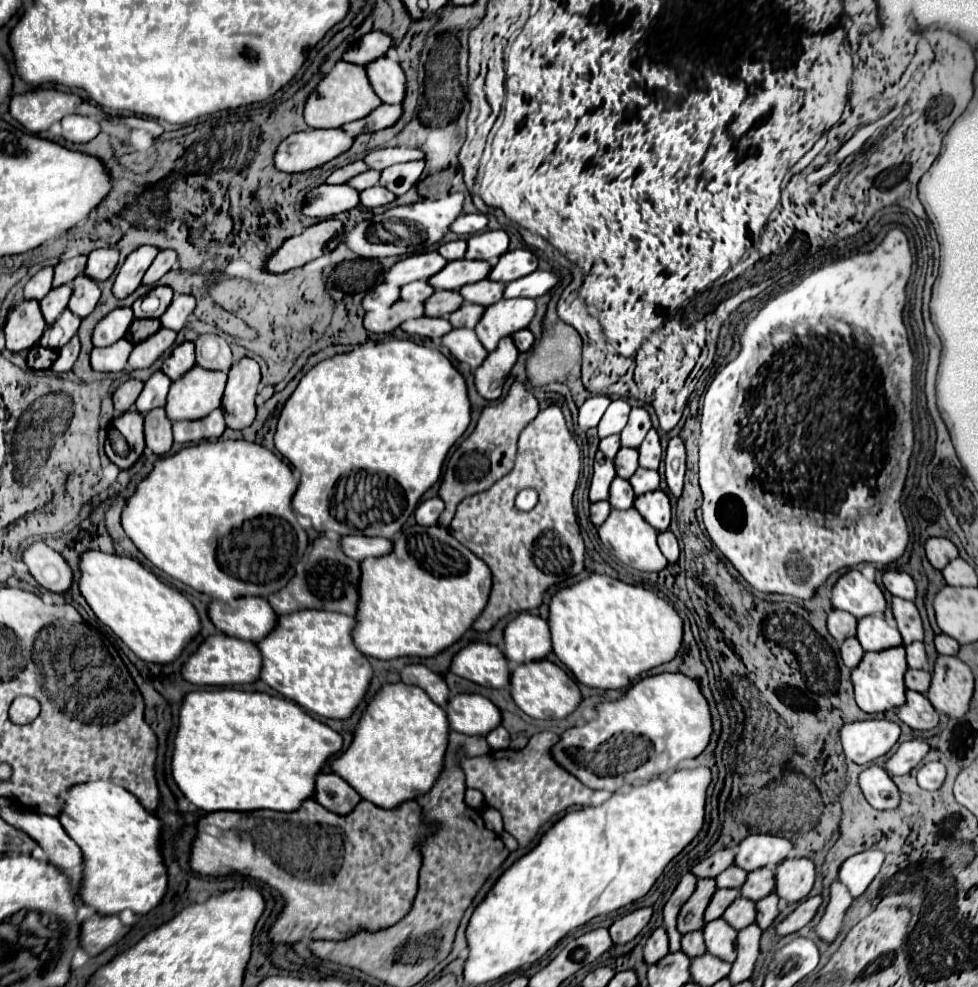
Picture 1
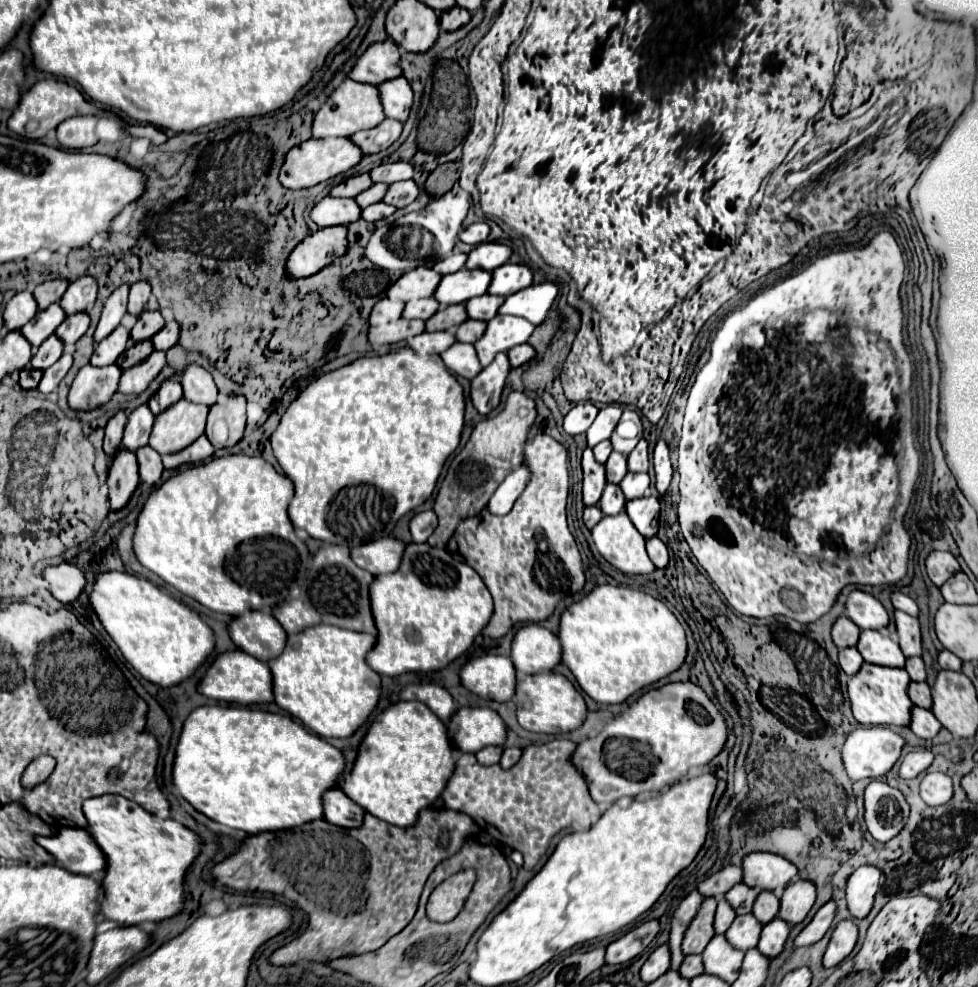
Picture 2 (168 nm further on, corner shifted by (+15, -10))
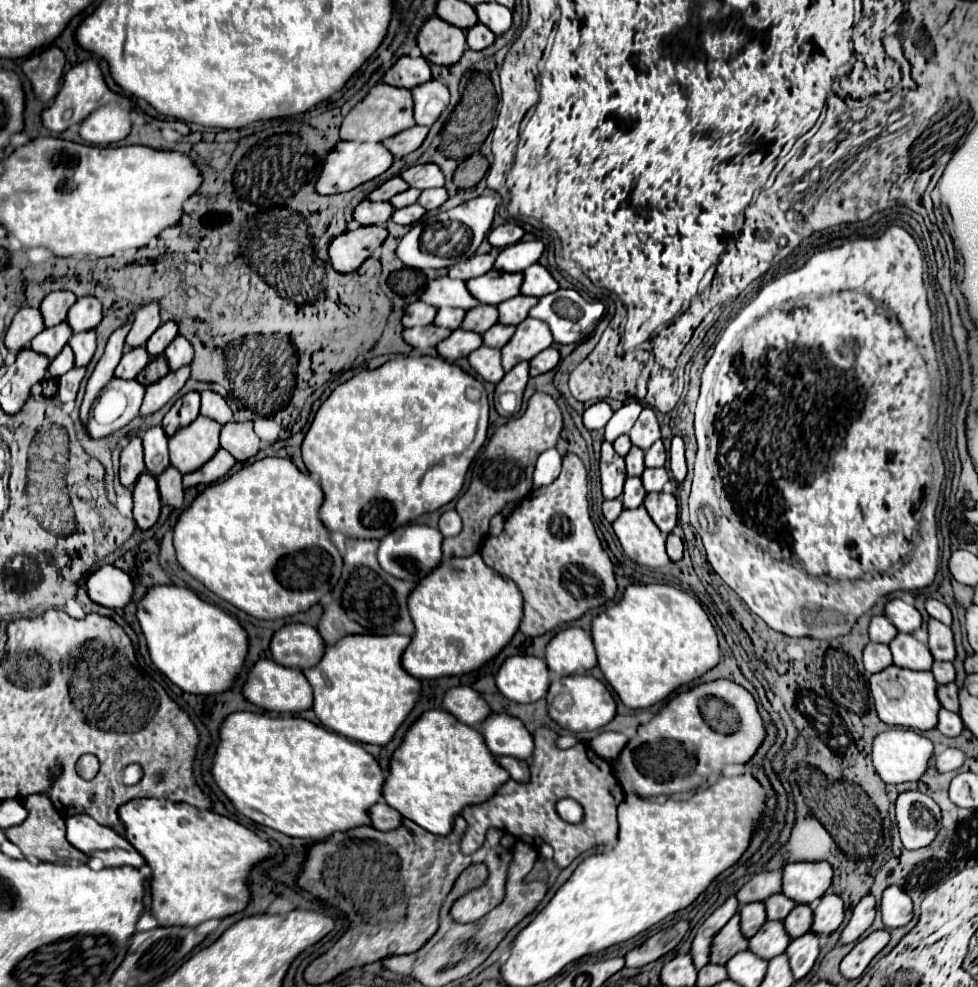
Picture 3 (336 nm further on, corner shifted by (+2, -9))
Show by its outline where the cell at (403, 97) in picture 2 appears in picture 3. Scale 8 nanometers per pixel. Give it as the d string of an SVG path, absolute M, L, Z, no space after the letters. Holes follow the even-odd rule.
M435 79L431 83L423 83L421 87L415 87L411 93L415 99L417 125L431 127L449 105L449 89Z

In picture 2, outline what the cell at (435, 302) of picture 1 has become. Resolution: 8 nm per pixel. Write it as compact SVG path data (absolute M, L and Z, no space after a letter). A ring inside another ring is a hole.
M452 304L446 308L440 308L434 316L426 320L426 330L436 332L436 330L454 330L458 324L462 324L468 318L464 312L464 304Z

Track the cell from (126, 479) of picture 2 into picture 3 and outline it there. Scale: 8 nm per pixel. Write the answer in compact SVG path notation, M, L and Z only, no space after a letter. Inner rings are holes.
M141 475L137 479L137 487L133 489L133 517L141 531L151 529L161 513L161 501L159 501L159 489L153 475Z

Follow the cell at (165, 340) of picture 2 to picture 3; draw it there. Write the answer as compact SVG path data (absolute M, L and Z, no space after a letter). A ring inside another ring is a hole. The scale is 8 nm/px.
M177 335L177 339L173 339L173 343L167 347L165 359L167 359L171 371L181 369L183 365L191 365L191 361L193 361L193 347L191 347L191 343L185 337Z

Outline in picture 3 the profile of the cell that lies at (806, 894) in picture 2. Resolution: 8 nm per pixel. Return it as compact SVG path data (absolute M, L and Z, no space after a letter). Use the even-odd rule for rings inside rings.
M825 895L815 905L815 919L813 919L813 933L815 935L831 935L835 933L845 919L845 905L839 895Z

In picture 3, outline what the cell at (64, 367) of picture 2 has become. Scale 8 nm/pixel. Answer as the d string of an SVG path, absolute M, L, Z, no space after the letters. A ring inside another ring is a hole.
M73 367L67 375L63 375L59 379L59 393L57 397L61 399L61 403L69 403L75 401L77 391L79 391L79 383L85 377L85 369L83 367Z

